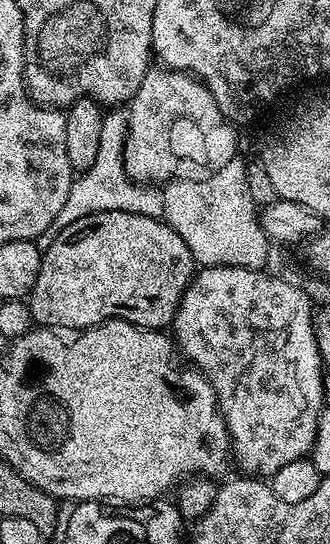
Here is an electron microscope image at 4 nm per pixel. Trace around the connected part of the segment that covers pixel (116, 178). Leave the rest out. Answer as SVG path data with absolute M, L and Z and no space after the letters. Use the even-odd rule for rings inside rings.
M115 107L104 116L99 140L99 150L93 165L85 172L80 172L73 180L67 201L52 221L47 232L41 232L34 238L41 252L55 243L55 235L66 230L72 223L87 215L99 214L103 211L127 211L129 214L141 214L148 218L162 218L164 213L163 195L151 185L136 185L131 181L124 167L124 149L129 133L129 113L126 108Z

